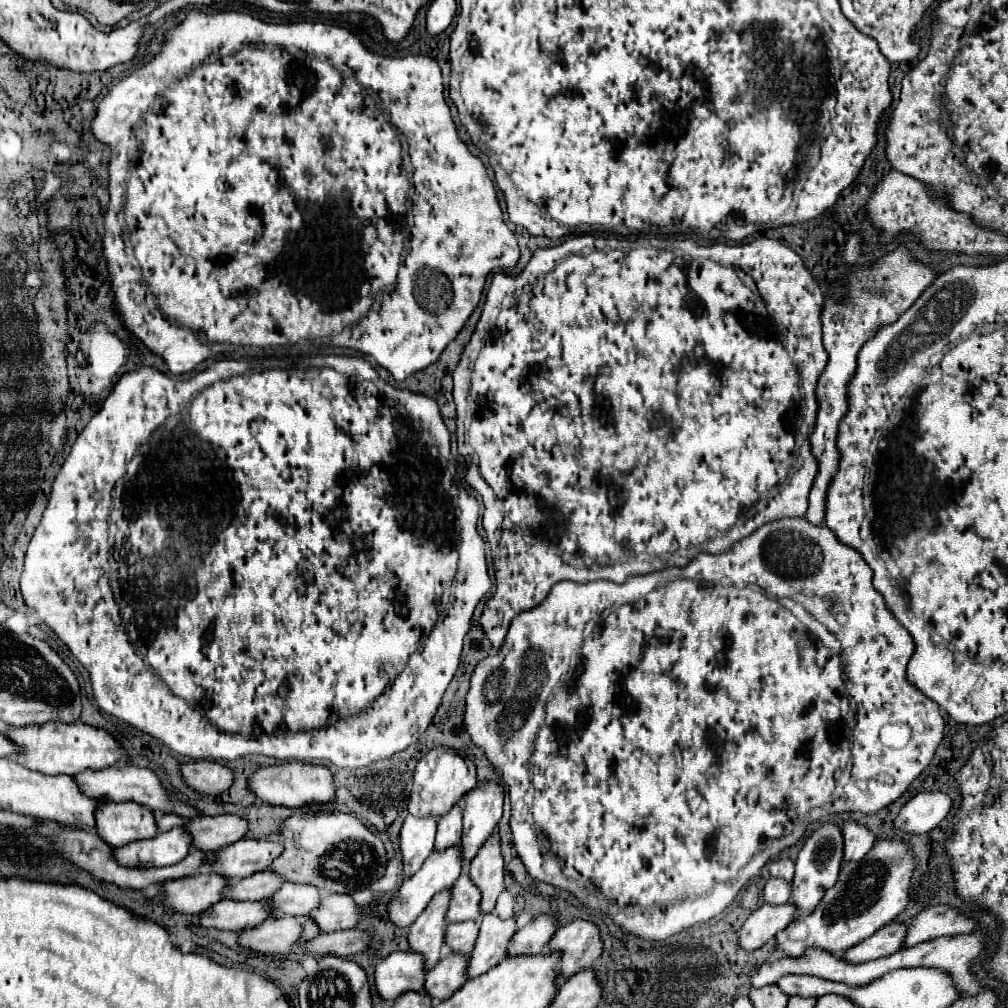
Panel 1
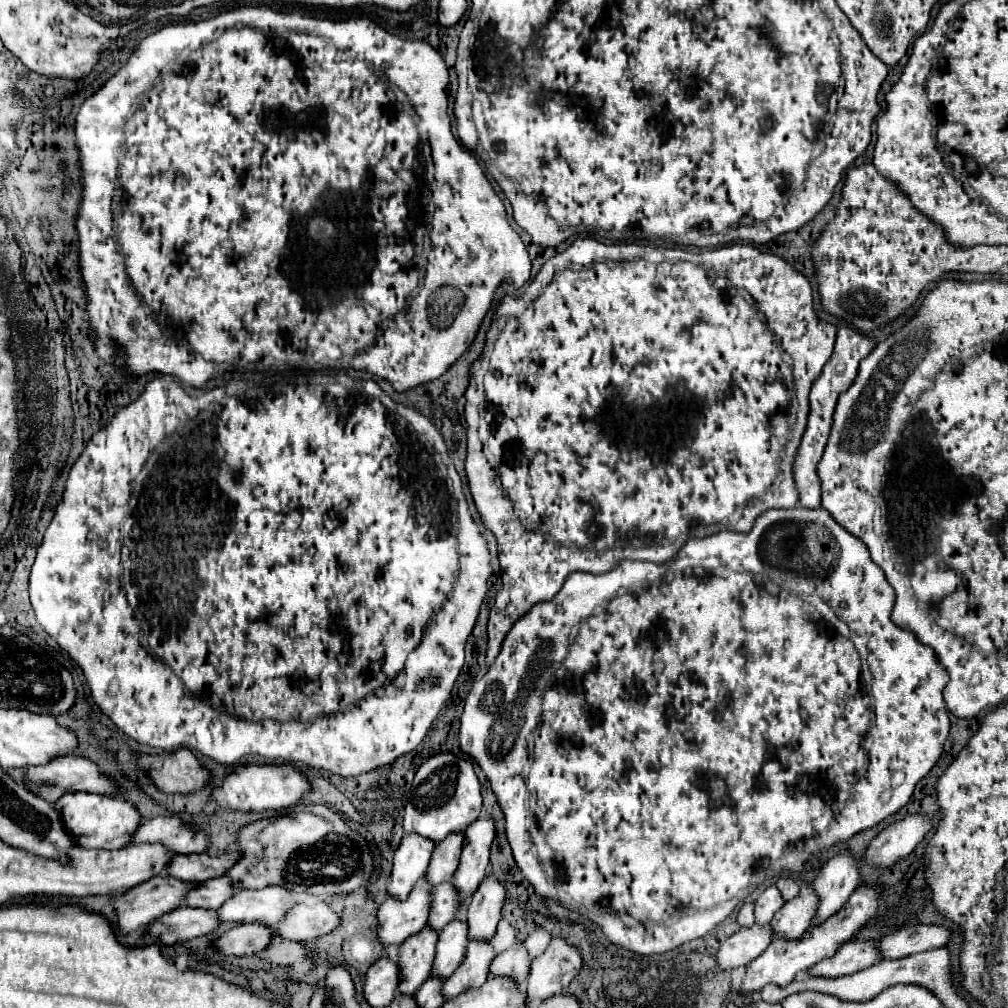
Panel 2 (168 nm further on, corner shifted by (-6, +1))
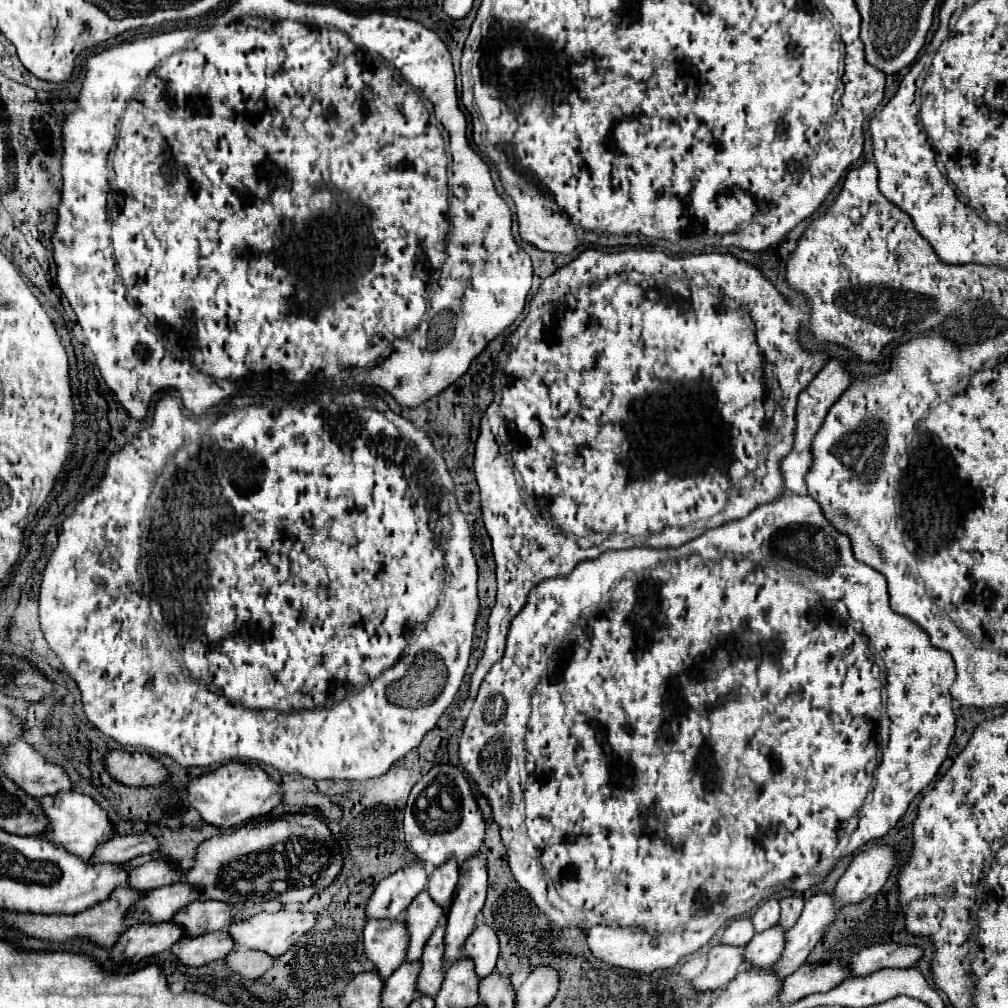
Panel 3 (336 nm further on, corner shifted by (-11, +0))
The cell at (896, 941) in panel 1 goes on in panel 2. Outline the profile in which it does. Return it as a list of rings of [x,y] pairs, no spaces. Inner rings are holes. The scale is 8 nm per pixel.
[[[847,942],[843,944],[835,956],[823,958],[815,966],[809,968],[809,976],[815,978],[839,978],[847,974],[855,974],[863,968],[869,968],[873,962],[879,962],[877,944],[875,942]]]

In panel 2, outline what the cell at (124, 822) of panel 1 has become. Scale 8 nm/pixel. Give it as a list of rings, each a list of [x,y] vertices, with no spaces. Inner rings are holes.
[[[75,792],[61,796],[55,804],[59,806],[59,812],[63,812],[65,828],[83,848],[123,848],[129,844],[129,836],[133,836],[137,824],[141,822],[139,812],[129,802],[113,796]]]

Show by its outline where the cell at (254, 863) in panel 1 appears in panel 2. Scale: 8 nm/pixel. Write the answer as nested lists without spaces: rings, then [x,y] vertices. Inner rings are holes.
[[[205,852],[201,854],[175,854],[171,856],[167,864],[167,872],[173,878],[179,878],[181,882],[205,882],[213,876],[225,874],[235,862],[239,854],[223,854],[219,858],[213,858]]]

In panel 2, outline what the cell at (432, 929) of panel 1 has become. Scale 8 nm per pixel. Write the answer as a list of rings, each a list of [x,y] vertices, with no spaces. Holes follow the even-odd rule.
[[[423,928],[417,936],[411,936],[409,940],[405,940],[405,944],[401,944],[399,948],[399,992],[413,996],[417,992],[417,988],[429,978],[429,968],[433,966],[433,948],[437,944],[437,932],[433,932],[431,928]]]

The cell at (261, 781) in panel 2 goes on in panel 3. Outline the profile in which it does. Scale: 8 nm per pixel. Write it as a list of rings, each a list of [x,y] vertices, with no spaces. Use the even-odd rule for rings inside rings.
[[[226,763],[216,771],[210,771],[198,779],[192,779],[188,785],[186,805],[194,807],[202,819],[216,827],[234,827],[248,819],[268,815],[284,799],[282,785],[276,783],[266,771],[252,763]]]

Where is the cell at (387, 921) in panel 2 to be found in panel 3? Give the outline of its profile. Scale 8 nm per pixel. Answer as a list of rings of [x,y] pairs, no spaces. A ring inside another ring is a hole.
[[[368,921],[364,927],[364,951],[378,973],[388,979],[406,961],[406,921]]]

